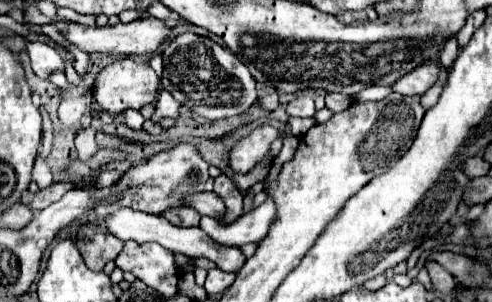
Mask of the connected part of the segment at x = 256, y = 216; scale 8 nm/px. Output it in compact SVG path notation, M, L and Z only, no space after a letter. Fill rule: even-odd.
M268 197L258 209L238 217L234 223L222 227L212 217L202 217L200 227L220 245L246 245L246 243L260 243L268 231L270 225L276 219L276 203L272 197Z

